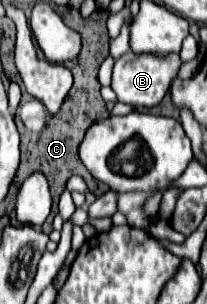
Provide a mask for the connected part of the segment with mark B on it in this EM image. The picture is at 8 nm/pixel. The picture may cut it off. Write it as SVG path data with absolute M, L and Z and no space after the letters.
M126 52L114 64L112 90L116 92L118 102L132 104L132 106L152 108L152 106L156 106L156 104L162 102L162 98L168 92L172 80L176 78L180 66L182 66L182 60L180 60L178 54L158 56L158 54L134 54L134 52Z

